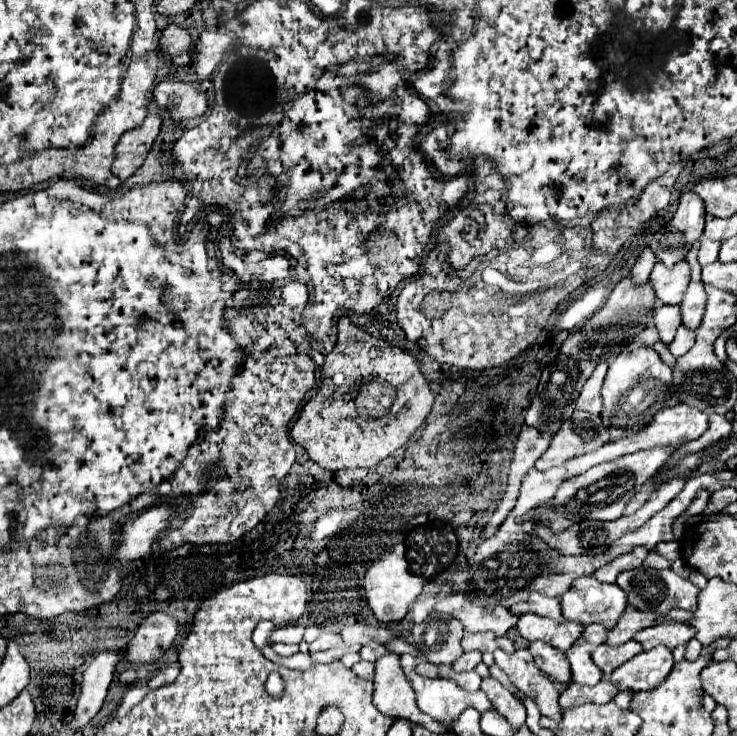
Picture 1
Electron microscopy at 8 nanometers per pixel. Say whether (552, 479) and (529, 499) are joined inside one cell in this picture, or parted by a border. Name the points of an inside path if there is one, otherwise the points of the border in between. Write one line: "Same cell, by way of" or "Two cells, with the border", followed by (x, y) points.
Same cell, by way of (543, 488)

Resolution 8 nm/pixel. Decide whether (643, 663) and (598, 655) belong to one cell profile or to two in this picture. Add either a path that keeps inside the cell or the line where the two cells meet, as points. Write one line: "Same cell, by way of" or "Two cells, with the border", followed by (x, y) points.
Two cells, with the border (610, 679), (611, 674), (619, 666), (622, 666), (625, 662), (628, 662), (631, 658), (644, 651)

